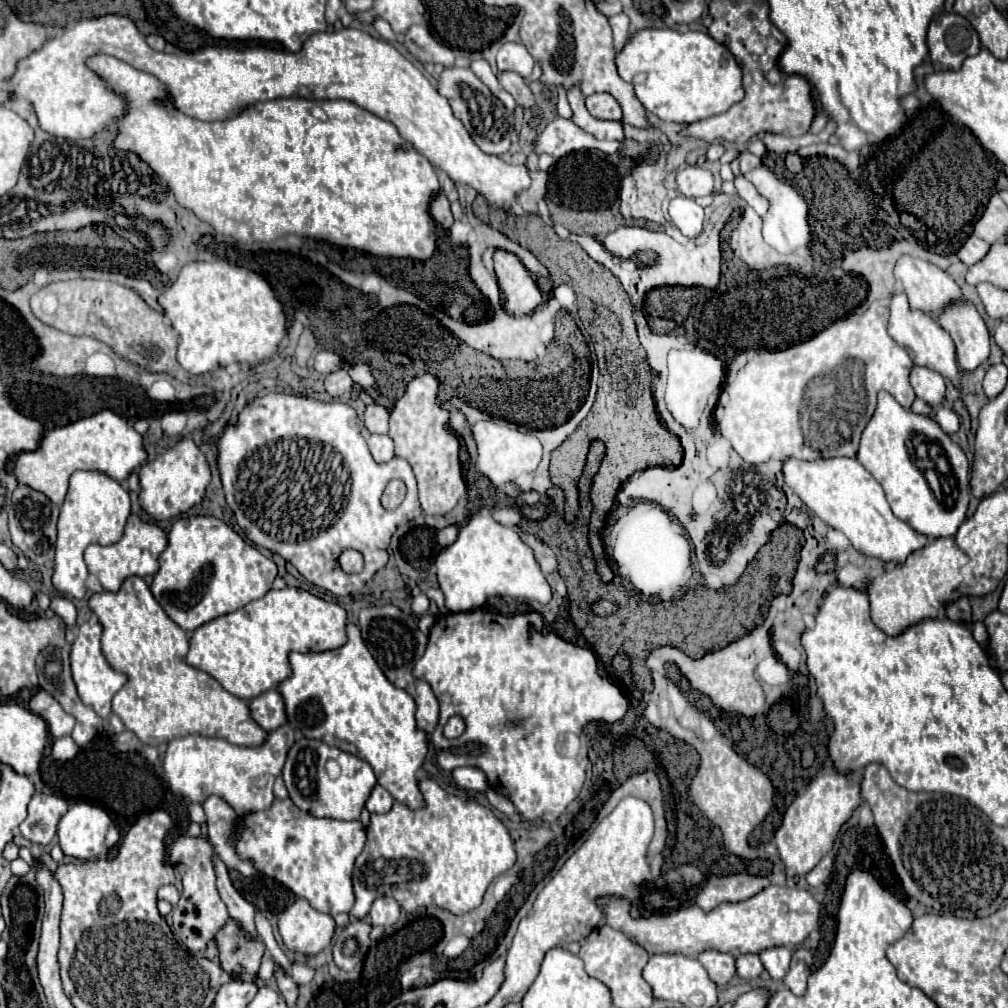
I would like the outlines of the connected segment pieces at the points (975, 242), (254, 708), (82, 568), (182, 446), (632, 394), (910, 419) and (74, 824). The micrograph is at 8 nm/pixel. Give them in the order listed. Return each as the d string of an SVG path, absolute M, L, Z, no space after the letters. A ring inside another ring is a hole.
M970 235L970 237L966 239L966 243L962 245L962 249L956 253L956 257L958 257L966 267L970 267L970 265L976 265L978 261L982 261L982 257L986 257L988 251L990 251L990 243L982 241L982 239L974 237L974 235Z
M276 689L258 695L258 697L252 699L248 705L250 705L252 719L254 719L260 727L264 727L266 731L278 729L278 727L282 727L282 725L286 723L284 701L282 701L282 695L280 695Z
M76 471L70 477L70 489L66 501L60 509L58 519L58 541L56 541L56 559L52 585L58 593L70 599L82 599L86 595L86 577L88 569L82 559L84 549L90 543L112 545L124 533L126 519L130 515L130 495L128 491L98 471Z
M184 437L166 453L158 455L152 463L142 465L138 477L140 477L138 501L142 511L146 511L154 521L164 521L190 511L196 503L204 499L204 491L210 483L210 467L198 445L190 437Z
M476 197L472 203L472 211L478 219L482 217L490 219L492 227L500 229L506 235L510 233L510 237L514 237L516 243L520 243L530 253L534 253L534 257L538 257L538 261L550 271L550 277L556 285L566 283L574 289L578 307L580 307L578 315L582 319L584 329L590 333L590 339L596 349L600 381L598 381L598 395L596 395L592 413L584 419L580 429L552 453L550 479L554 485L564 489L564 495L566 495L564 519L572 523L578 513L578 481L582 477L588 447L594 439L604 441L606 455L604 455L598 475L594 477L592 493L590 493L594 509L592 509L588 539L590 539L590 547L596 559L598 575L602 577L604 583L610 583L612 569L606 563L600 531L604 527L606 515L614 507L620 485L634 471L642 471L648 467L678 467L682 463L684 451L682 451L678 437L672 435L666 427L660 427L660 419L658 419L652 391L650 391L650 381L652 381L650 365L646 359L646 351L640 345L630 297L622 289L620 281L604 265L596 263L578 243L560 239L550 225L542 223L540 217L534 215L526 219L516 219L512 215L506 215L504 211L488 209L488 207L490 205L482 197ZM478 203L482 205L480 213L478 213Z
M886 391L878 395L878 407L868 421L862 439L860 439L860 451L858 451L858 461L872 473L872 477L882 485L886 499L892 507L892 513L908 523L916 533L926 535L930 539L936 537L952 537L960 523L966 519L966 509L970 501L970 479L968 479L968 459L964 451L946 435L940 431L940 427L922 415L916 415L912 411L906 411L902 405L894 401L894 397ZM920 435L926 443L938 443L948 457L950 467L954 469L954 493L946 495L946 507L936 499L934 491L930 489L924 473L916 467L912 461L906 443L914 437Z
M76 803L58 823L58 845L64 855L94 859L104 849L108 825L110 817L104 809L88 803Z

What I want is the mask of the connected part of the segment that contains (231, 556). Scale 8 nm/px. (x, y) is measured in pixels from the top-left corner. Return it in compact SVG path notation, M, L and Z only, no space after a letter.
M188 517L172 525L168 533L168 547L160 555L160 571L154 575L154 583L150 589L156 601L168 613L168 617L176 621L184 631L192 633L200 625L220 615L238 611L242 605L264 597L270 591L274 577L276 565L272 563L272 559L264 557L258 549L244 543L242 537L232 531L232 527L226 527L222 521L214 517Z

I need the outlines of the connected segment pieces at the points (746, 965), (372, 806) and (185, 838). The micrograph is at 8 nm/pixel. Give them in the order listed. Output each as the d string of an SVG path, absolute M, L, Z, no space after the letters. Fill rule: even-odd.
M740 955L736 959L736 967L738 967L738 975L746 981L752 981L752 979L760 977L760 973L764 971L758 955Z
M376 785L370 799L368 799L368 803L366 803L366 809L370 813L388 813L392 809L392 805L394 805L392 795L384 787Z
M182 835L174 839L170 847L170 863L182 875L182 885L184 885L178 905L176 909L172 909L172 931L186 945L190 953L206 949L206 945L214 941L218 929L222 929L222 925L226 925L230 917L216 889L216 873L212 859L214 859L212 845L202 837L194 839L190 835Z

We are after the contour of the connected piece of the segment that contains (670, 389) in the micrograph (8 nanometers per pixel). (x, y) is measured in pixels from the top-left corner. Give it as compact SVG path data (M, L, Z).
M698 347L676 349L674 357L668 357L668 385L666 385L668 411L688 431L696 429L705 409L710 412L716 405L722 389L722 381L724 381L724 367L718 357Z

